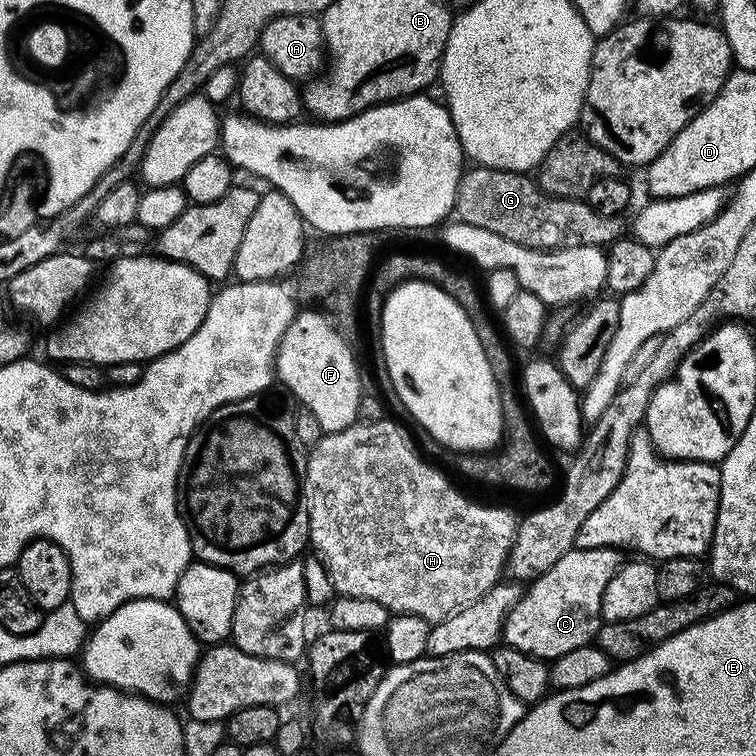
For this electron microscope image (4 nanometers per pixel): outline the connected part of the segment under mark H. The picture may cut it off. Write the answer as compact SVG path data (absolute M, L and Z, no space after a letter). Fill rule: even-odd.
M391 418L357 422L346 426L346 430L329 432L320 439L307 453L308 465L304 475L304 497L308 503L308 538L315 559L324 563L333 589L341 596L354 598L371 598L374 602L382 602L389 613L414 614L418 618L435 622L454 614L470 602L482 598L492 587L501 583L502 569L505 567L512 545L516 542L516 526L518 516L508 508L499 508L496 504L479 504L468 496L463 496L446 477L439 467L433 466L416 447L416 441L404 429L403 423Z

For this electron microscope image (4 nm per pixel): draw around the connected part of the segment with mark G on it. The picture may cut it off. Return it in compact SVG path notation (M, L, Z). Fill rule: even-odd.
M472 166L465 171L460 178L454 212L461 224L482 226L482 230L502 234L502 238L510 238L518 246L540 248L543 252L558 248L604 248L626 232L626 224L619 215L603 216L583 199L548 196L531 175L497 168Z

